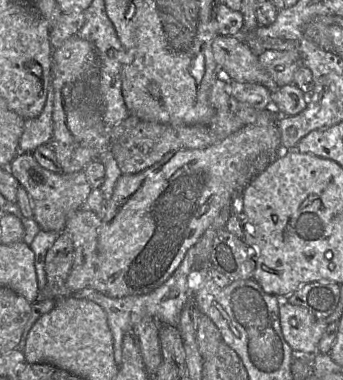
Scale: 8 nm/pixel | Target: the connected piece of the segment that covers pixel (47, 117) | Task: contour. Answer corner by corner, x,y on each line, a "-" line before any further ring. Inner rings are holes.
50,84
46,103
40,115
25,120
23,133
19,140
19,152
32,153
36,148
50,144
53,137
53,98
54,91

